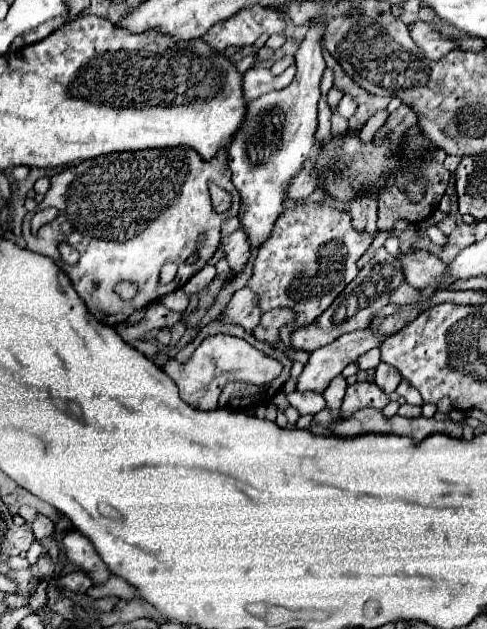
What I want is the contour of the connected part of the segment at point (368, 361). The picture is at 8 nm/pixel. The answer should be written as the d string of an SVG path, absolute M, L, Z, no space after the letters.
M371 349L371 351L363 353L363 355L355 361L355 365L357 365L359 369L375 369L375 367L379 365L379 349Z

